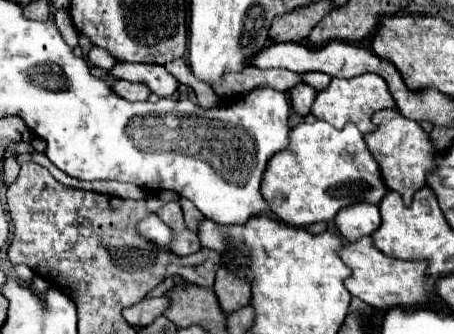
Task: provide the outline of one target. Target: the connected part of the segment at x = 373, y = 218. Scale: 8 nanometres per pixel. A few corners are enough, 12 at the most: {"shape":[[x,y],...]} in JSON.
{"shape":[[349,205],[335,215],[347,241],[371,235],[379,227],[379,207]]}

